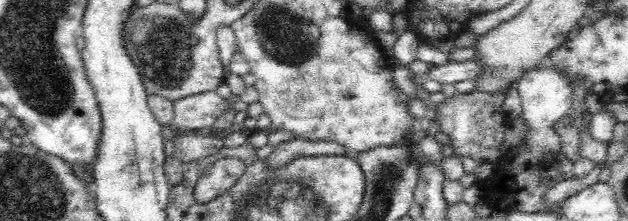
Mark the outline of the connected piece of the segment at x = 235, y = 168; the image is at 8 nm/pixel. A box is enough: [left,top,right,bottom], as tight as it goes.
[194,159,245,205]

